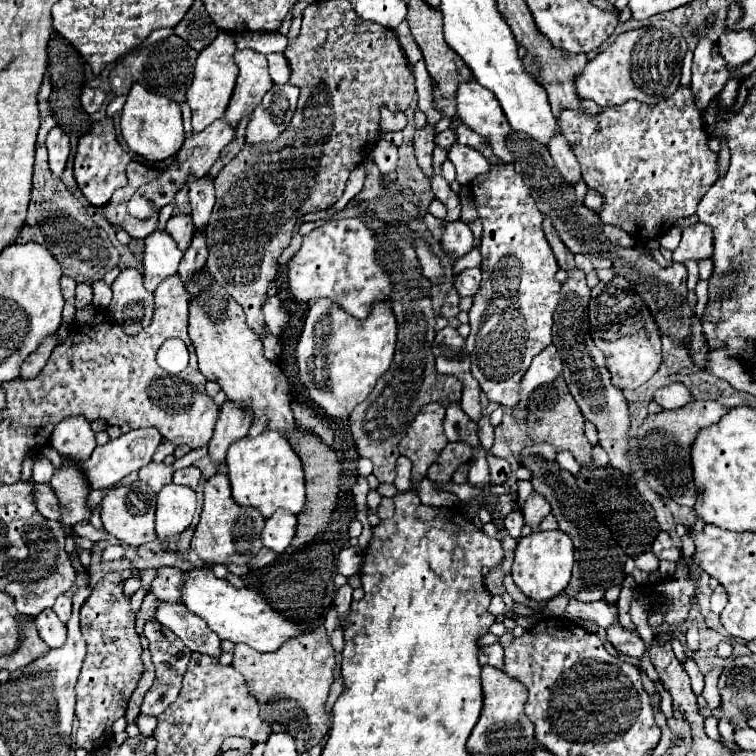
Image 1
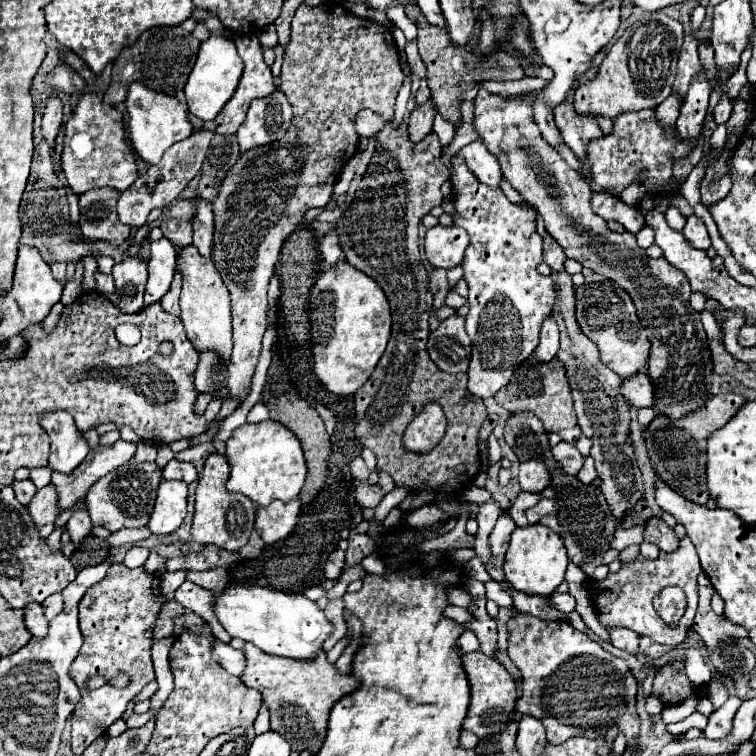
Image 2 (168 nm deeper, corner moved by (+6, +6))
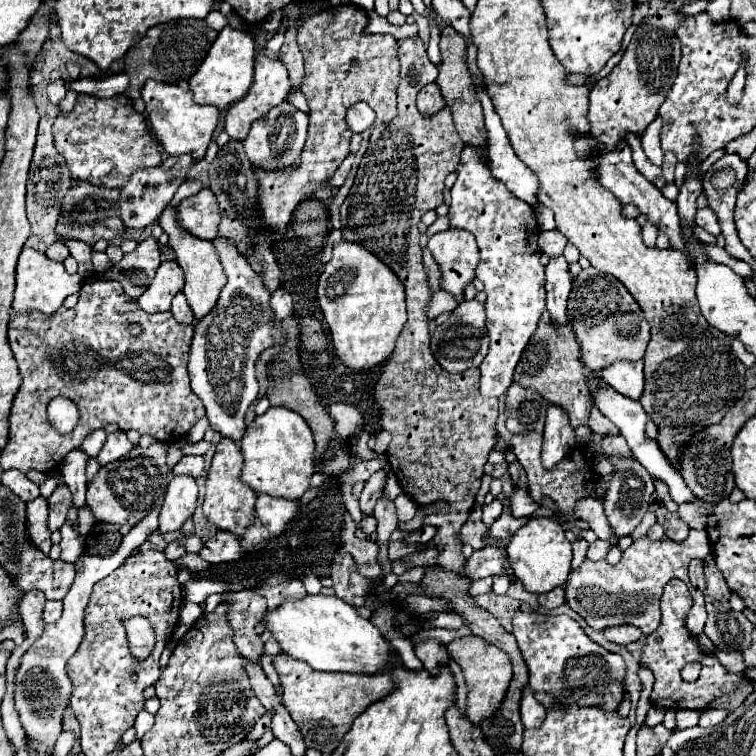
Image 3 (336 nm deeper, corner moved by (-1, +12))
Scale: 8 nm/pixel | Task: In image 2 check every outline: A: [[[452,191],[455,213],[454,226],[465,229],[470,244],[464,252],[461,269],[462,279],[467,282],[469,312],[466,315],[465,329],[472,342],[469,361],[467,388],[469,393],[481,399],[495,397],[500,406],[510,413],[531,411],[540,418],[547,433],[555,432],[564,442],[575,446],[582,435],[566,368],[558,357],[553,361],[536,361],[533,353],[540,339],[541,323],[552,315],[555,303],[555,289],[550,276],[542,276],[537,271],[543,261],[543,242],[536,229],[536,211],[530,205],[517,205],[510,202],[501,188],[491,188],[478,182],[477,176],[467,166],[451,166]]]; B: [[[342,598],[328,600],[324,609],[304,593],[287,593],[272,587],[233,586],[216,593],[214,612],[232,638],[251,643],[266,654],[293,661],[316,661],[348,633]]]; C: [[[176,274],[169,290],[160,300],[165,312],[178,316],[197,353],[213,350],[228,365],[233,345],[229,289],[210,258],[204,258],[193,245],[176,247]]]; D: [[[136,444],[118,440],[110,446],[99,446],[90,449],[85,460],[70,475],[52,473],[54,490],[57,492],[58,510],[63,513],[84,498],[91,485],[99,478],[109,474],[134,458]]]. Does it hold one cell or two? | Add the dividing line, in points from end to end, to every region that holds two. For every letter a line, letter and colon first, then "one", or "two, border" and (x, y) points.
A: two, border (532, 356), (528, 356), (513, 371), (508, 382), (493, 396)
B: two, border (324, 609), (324, 614), (333, 627), (332, 634), (323, 643), (325, 650)
C: two, border (177, 272), (181, 276), (181, 289), (178, 298), (180, 316)
D: one

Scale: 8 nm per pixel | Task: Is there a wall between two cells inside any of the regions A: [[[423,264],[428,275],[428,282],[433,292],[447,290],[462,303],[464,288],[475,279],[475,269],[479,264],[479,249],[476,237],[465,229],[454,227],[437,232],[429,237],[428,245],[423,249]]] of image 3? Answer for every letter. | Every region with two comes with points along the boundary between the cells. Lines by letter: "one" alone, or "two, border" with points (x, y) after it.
A: two, border (427, 247), (439, 267), (441, 288)

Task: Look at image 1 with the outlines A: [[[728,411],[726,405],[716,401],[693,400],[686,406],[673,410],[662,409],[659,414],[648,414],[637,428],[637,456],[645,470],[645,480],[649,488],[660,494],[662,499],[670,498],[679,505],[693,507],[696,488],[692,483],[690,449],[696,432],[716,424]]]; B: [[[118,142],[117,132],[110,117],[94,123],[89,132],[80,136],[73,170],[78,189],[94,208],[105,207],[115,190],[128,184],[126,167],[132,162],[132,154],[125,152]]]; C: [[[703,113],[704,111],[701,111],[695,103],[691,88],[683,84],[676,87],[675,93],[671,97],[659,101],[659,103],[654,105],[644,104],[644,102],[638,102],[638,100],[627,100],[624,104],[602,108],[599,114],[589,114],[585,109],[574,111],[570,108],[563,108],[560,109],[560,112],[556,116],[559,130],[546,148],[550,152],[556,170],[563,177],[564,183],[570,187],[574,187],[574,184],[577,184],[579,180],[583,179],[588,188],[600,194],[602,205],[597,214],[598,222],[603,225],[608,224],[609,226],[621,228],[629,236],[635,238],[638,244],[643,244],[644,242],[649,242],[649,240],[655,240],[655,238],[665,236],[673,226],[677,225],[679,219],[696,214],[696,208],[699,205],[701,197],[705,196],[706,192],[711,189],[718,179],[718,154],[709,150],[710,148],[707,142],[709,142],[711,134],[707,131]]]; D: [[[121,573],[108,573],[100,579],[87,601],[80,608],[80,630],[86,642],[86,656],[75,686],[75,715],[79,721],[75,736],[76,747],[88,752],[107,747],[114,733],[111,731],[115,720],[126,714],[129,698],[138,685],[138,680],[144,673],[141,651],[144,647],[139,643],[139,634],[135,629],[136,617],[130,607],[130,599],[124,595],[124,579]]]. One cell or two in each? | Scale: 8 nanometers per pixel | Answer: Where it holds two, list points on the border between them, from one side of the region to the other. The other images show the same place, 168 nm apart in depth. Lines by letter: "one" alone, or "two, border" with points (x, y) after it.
A: one
B: one
C: two, border (560, 130), (579, 164), (582, 178)
D: one

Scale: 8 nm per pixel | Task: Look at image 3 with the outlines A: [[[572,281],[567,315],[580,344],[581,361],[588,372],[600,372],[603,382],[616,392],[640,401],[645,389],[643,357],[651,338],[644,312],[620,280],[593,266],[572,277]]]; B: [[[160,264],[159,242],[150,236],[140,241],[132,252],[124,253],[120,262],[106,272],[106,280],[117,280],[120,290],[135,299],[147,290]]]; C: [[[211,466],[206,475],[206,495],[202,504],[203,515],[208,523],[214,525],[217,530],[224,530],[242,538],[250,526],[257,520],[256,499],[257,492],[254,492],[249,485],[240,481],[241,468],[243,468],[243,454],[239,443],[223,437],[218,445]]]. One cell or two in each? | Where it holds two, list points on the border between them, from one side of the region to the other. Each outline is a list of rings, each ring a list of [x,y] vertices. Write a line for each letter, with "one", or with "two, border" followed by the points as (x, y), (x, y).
A: two, border (642, 361), (619, 359), (609, 363), (600, 372)
B: one
C: one

